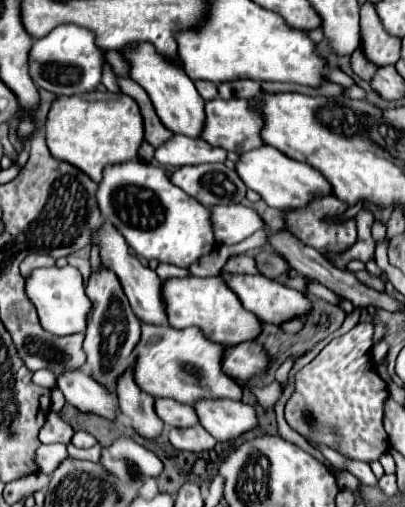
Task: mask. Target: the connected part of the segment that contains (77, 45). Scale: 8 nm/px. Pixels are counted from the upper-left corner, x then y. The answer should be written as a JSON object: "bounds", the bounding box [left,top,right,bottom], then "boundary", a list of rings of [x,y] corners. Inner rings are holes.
{"bounds":[30,24,104,96],"boundary":[[[60,24],[48,36],[34,40],[30,50],[32,80],[56,96],[74,96],[96,90],[102,82],[104,64],[104,52],[98,48],[98,44],[94,44],[94,36],[90,36],[86,28],[78,28],[74,24]]]}

